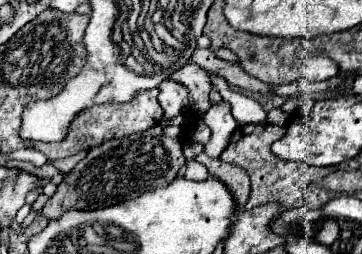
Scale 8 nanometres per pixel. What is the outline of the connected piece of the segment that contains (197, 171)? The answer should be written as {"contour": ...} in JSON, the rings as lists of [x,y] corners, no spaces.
{"contour":[[[196,160],[187,161],[186,171],[184,174],[184,178],[186,178],[186,180],[196,180],[196,182],[202,182],[202,180],[206,180],[208,176],[209,172],[204,165],[200,164]]]}

